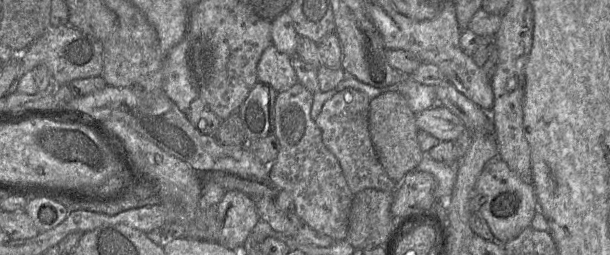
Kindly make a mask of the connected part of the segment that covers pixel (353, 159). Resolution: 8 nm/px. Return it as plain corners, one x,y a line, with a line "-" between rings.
347,88
327,100
315,124
321,131
325,147
337,158
352,194
371,188
395,193
395,183
381,165
369,133
369,97
356,89

